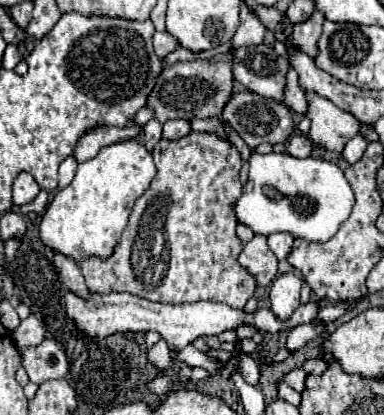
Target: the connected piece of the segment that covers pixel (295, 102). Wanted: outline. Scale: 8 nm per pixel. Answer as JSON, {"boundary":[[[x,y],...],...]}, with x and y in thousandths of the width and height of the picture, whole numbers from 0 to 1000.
{"boundary":[[[755,164],[755,178],[750,178],[750,202],[745,202],[745,241],[740,251],[760,265],[760,270],[776,270],[776,275],[797,275],[802,270],[802,241],[797,241],[797,227],[781,217],[776,198],[771,198],[771,178],[766,169]]]}

